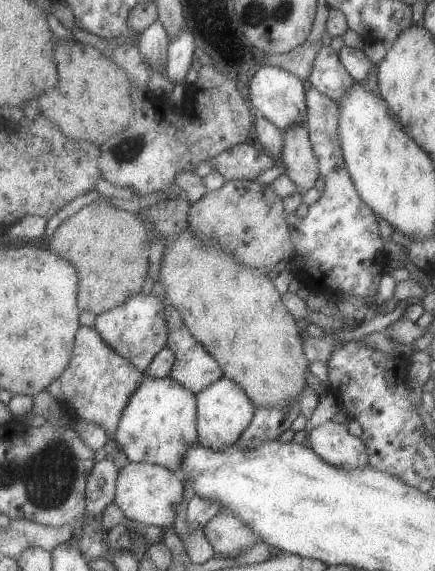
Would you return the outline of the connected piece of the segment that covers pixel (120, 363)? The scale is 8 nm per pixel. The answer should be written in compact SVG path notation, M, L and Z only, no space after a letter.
M79 326L74 335L74 346L67 367L45 390L63 406L73 421L82 419L101 426L108 438L113 440L120 414L142 379L143 375L135 366L103 342L94 328Z

